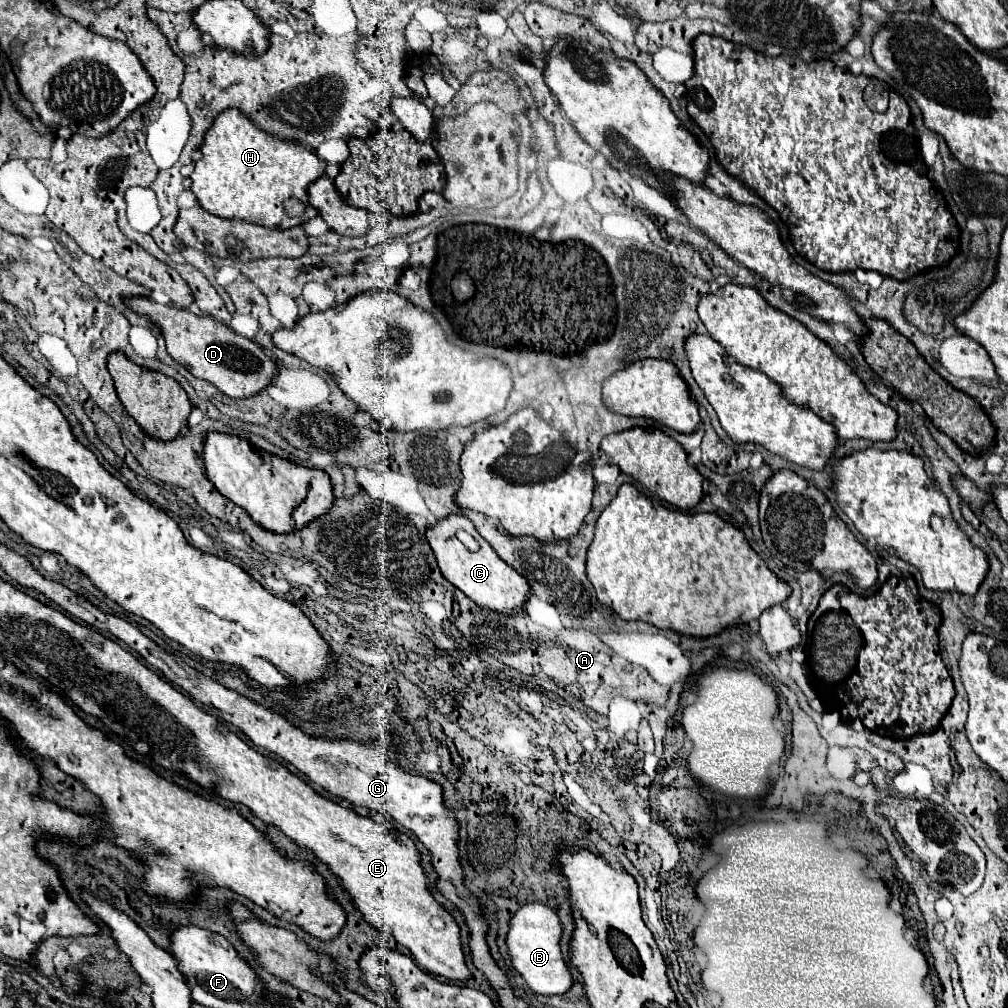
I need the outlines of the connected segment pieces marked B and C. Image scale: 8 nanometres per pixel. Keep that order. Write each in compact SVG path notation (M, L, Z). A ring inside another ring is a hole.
M530 902L522 906L510 918L506 948L512 960L512 968L526 980L526 984L534 994L544 994L544 996L564 994L572 984L572 976L560 954L560 936L562 936L562 926L558 916L540 902Z
M452 514L452 516L440 520L426 534L428 534L426 538L436 554L436 560L438 560L438 566L440 566L440 572L444 574L444 578L448 582L452 582L458 590L462 590L472 602L476 602L482 608L494 610L498 614L504 614L504 616L512 616L514 612L524 612L524 604L532 592L528 580L496 556L496 552L490 548L490 544L486 544L486 540L482 540L478 536L478 532L474 530L474 526L470 524L470 520L466 516ZM458 530L472 534L472 538L478 542L478 550L466 548L456 536Z

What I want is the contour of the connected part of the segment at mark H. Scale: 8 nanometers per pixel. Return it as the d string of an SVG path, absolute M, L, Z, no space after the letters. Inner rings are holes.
M224 110L214 118L214 124L210 126L210 130L204 136L204 144L202 144L202 158L194 164L194 172L192 172L192 186L190 190L194 192L198 204L220 218L238 218L244 222L252 222L252 224L260 224L264 228L280 228L280 230L288 230L294 226L300 226L308 220L312 220L314 216L318 216L318 212L308 203L308 194L306 188L310 182L314 182L316 178L320 178L324 174L324 162L310 150L288 142L288 140L278 140L278 138L270 138L270 134L258 130L254 124L250 124L250 120L246 120L242 114L234 110ZM288 198L298 198L300 202L304 202L305 210L302 216L290 218L284 210L284 202Z

